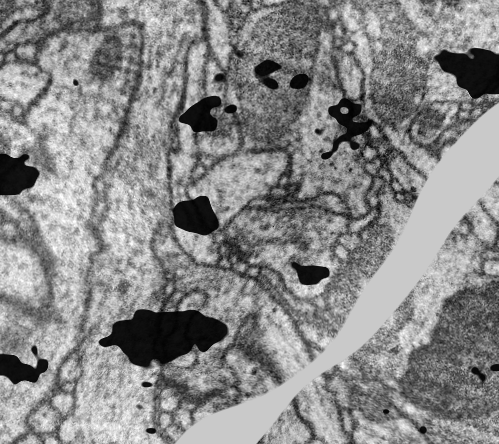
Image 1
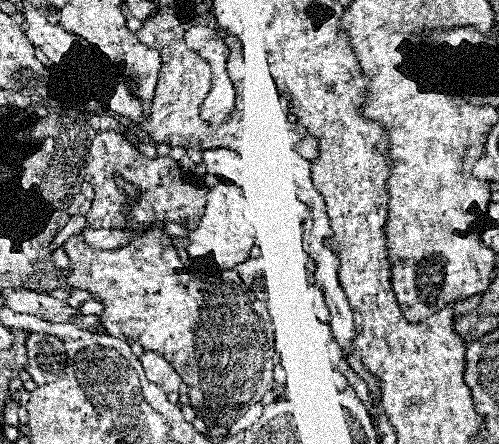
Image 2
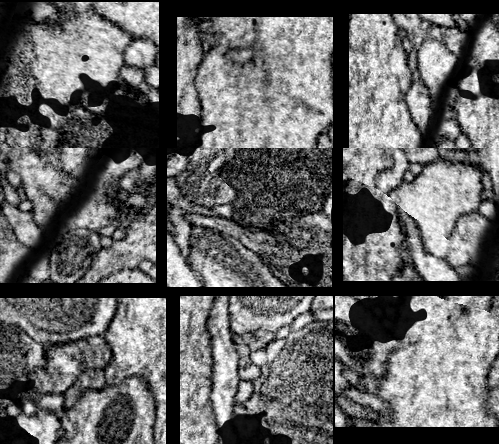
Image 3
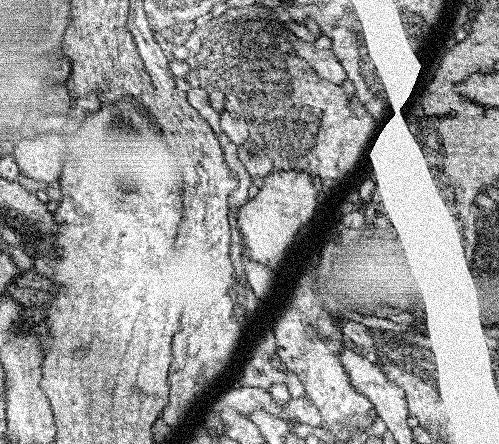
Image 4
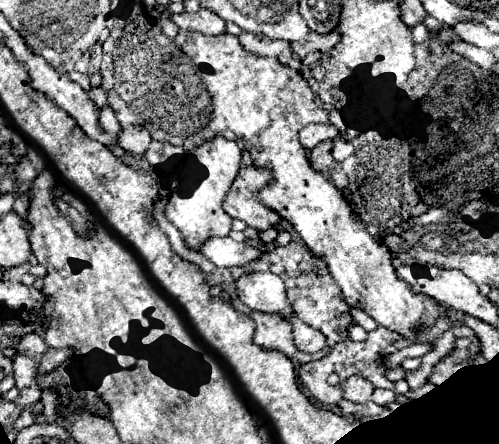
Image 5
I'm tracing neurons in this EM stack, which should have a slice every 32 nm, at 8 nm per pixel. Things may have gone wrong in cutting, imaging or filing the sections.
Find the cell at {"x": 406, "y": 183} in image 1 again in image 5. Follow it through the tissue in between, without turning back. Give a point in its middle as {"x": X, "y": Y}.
{"x": 309, "y": 50}

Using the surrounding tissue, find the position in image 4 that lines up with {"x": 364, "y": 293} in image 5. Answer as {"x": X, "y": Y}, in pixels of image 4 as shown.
{"x": 301, "y": 356}

